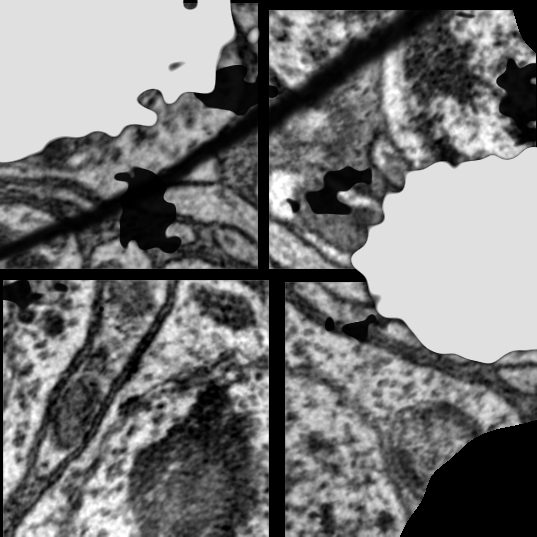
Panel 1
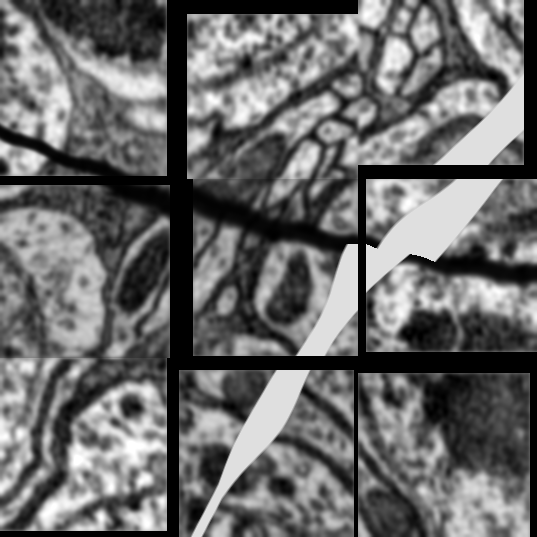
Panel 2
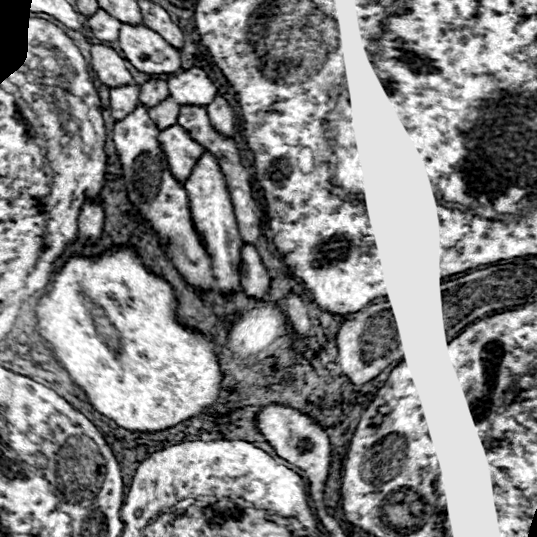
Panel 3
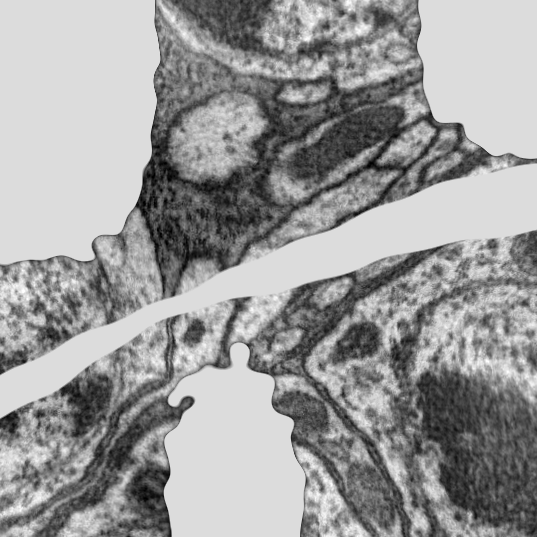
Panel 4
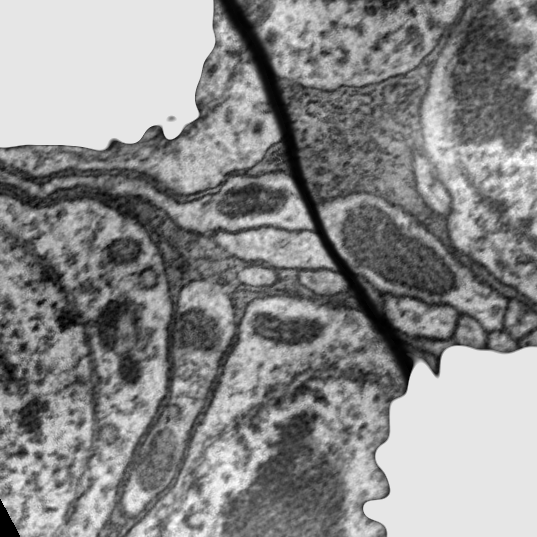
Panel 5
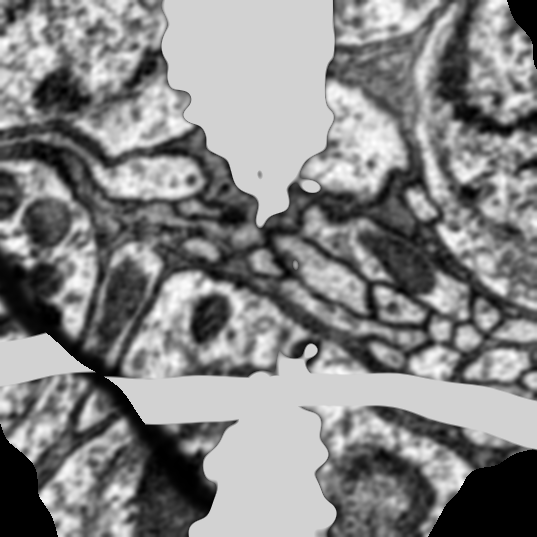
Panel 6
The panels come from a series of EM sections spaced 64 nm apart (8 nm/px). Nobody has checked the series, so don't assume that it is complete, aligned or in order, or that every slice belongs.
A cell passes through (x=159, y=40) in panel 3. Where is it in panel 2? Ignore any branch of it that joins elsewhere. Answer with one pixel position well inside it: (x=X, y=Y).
(x=397, y=61)

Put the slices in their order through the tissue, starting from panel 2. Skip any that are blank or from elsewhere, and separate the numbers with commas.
2, 5, 1, 4, 6, 3

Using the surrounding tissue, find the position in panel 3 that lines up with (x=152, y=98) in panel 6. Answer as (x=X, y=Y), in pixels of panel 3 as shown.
(x=234, y=487)

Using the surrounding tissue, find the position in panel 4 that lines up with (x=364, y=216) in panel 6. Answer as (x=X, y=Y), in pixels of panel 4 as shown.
(x=310, y=141)

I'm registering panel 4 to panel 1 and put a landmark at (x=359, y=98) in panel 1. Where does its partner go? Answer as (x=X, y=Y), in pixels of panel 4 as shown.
(x=215, y=92)

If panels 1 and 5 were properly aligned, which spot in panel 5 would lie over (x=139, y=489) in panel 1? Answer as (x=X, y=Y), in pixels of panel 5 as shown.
(x=232, y=528)

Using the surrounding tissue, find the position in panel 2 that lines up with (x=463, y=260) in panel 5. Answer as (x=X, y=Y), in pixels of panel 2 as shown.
(x=278, y=113)

